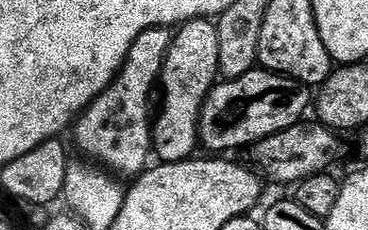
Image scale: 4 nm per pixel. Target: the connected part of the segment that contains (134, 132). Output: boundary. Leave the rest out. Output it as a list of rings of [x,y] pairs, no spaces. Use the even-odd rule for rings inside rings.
[[[156,26],[153,30],[142,32],[130,44],[130,52],[120,65],[116,79],[85,108],[75,119],[76,146],[88,158],[97,162],[109,175],[121,174],[127,180],[135,179],[144,173],[152,153],[153,115],[148,115],[152,106],[152,93],[157,93],[160,74],[172,43],[171,29]]]

